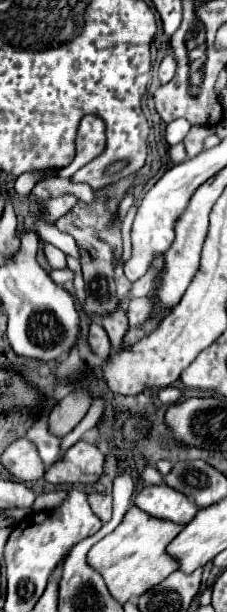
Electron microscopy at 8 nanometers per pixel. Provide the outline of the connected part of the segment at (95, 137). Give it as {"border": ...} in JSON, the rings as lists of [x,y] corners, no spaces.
{"border":[[[86,115],[78,127],[78,137],[76,137],[76,157],[74,161],[60,169],[58,175],[64,179],[70,179],[74,171],[96,159],[96,155],[102,155],[100,151],[106,149],[106,127],[104,121],[96,115]]]}

